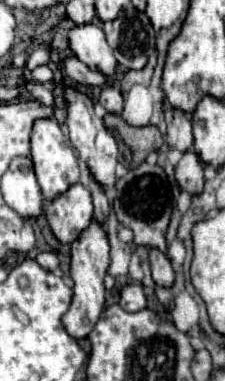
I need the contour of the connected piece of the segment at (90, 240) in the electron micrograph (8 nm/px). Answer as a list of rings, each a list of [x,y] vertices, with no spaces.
[[[92,222],[80,234],[80,238],[72,242],[70,276],[74,280],[74,288],[72,288],[74,296],[72,296],[72,304],[70,304],[68,312],[62,318],[62,324],[64,324],[66,332],[72,338],[76,338],[76,340],[84,340],[92,332],[100,312],[104,310],[104,294],[106,294],[106,290],[104,290],[104,276],[106,276],[106,270],[108,270],[108,264],[110,264],[108,252],[110,252],[108,238],[106,238],[104,228],[98,222]]]

